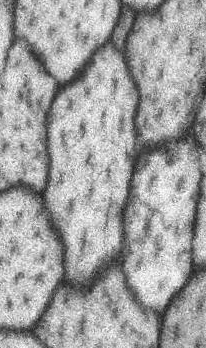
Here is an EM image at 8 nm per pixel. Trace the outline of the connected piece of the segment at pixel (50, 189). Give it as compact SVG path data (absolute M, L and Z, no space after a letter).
M104 43L104 47L100 47L100 51L96 51L96 55L92 55L92 63L88 63L86 71L72 83L67 83L60 88L60 95L56 95L56 103L52 103L52 111L48 111L48 115L50 115L48 117L48 155L52 155L52 171L48 171L48 187L44 189L44 205L46 205L48 217L52 219L52 225L56 227L56 231L60 231L60 239L64 239L64 281L80 283L80 285L90 283L91 285L90 279L98 273L98 269L104 265L104 261L112 259L116 255L116 251L120 253L120 247L123 247L122 207L124 207L124 201L128 199L128 185L130 185L130 177L134 171L134 159L138 155L136 131L134 131L136 103L138 103L138 93L136 93L136 87L132 83L128 69L126 69L124 53L114 49L110 43Z

